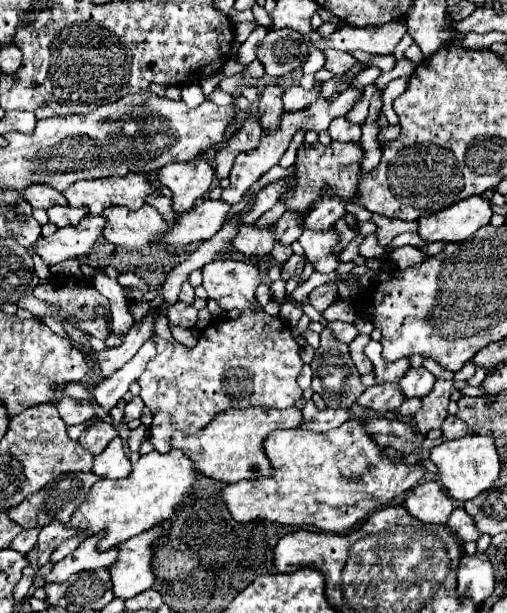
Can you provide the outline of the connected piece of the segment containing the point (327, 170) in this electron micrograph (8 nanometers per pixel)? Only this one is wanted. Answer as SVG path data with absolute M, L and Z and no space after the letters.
M331 142L331 146L315 144L303 144L297 150L297 188L287 190L281 194L281 198L287 202L287 210L297 212L309 212L313 208L313 202L321 198L321 194L333 194L341 196L347 202L351 200L357 180L359 180L359 166L363 160L365 150L359 144L347 144L347 142Z

